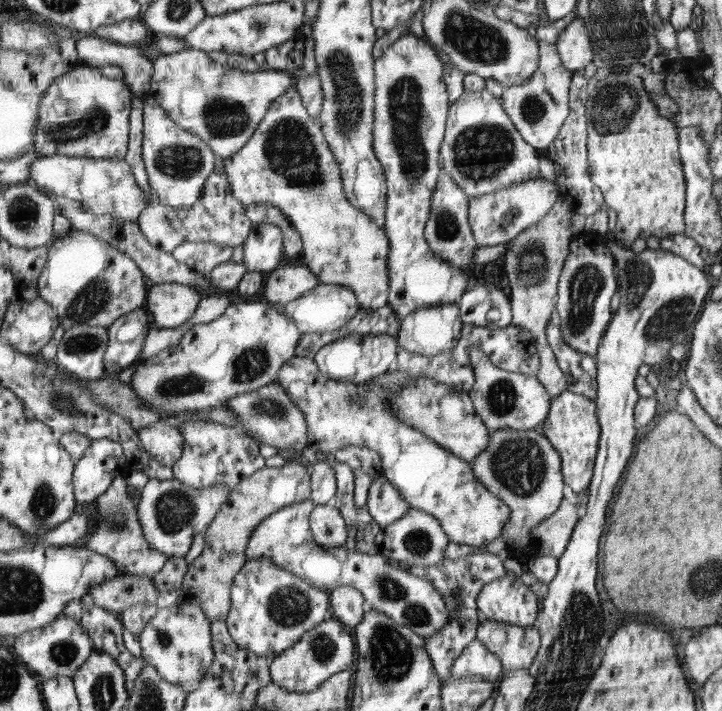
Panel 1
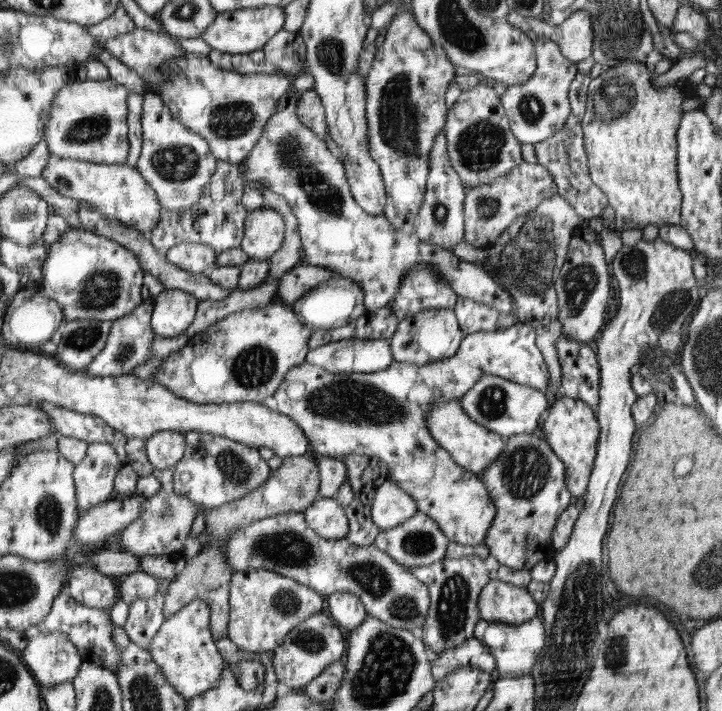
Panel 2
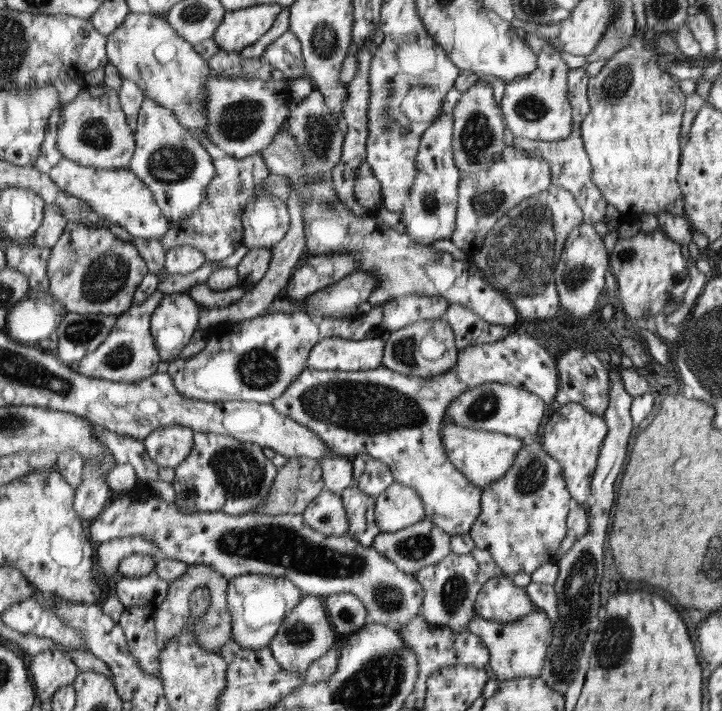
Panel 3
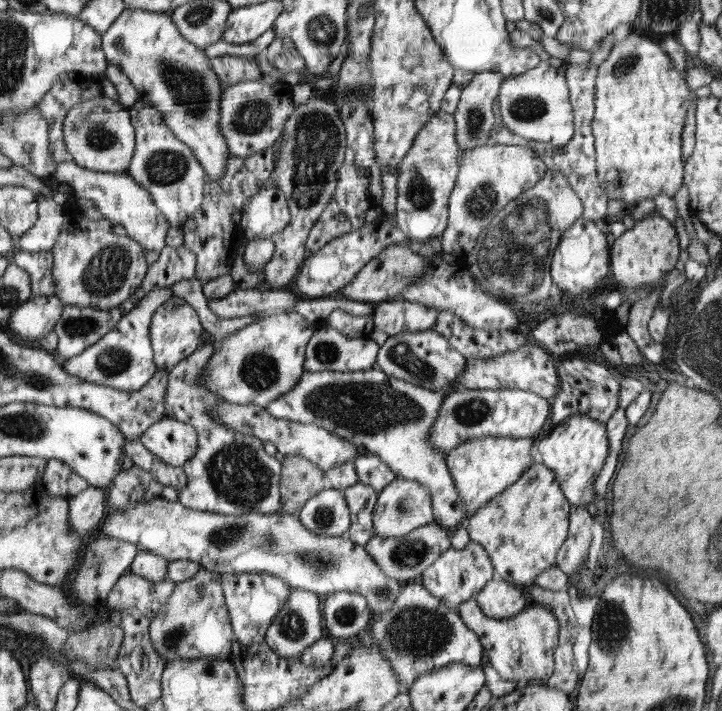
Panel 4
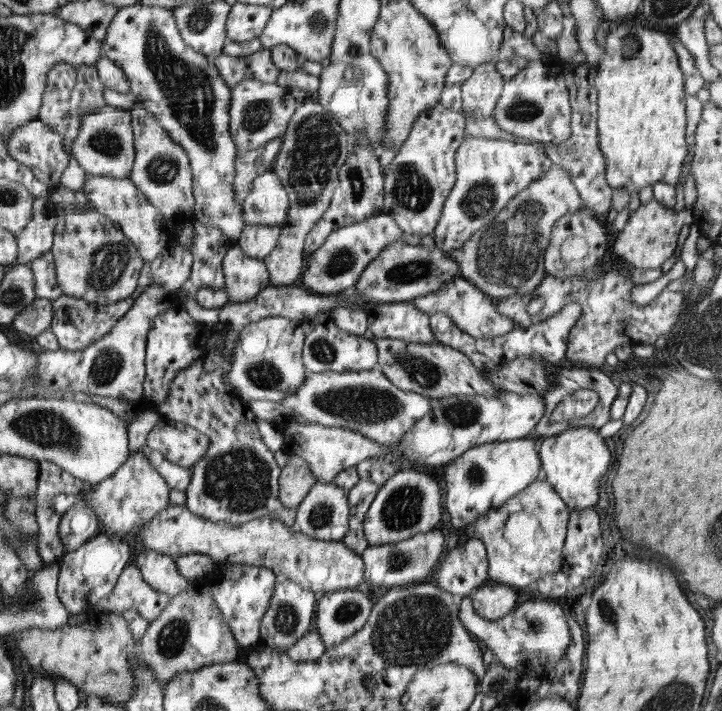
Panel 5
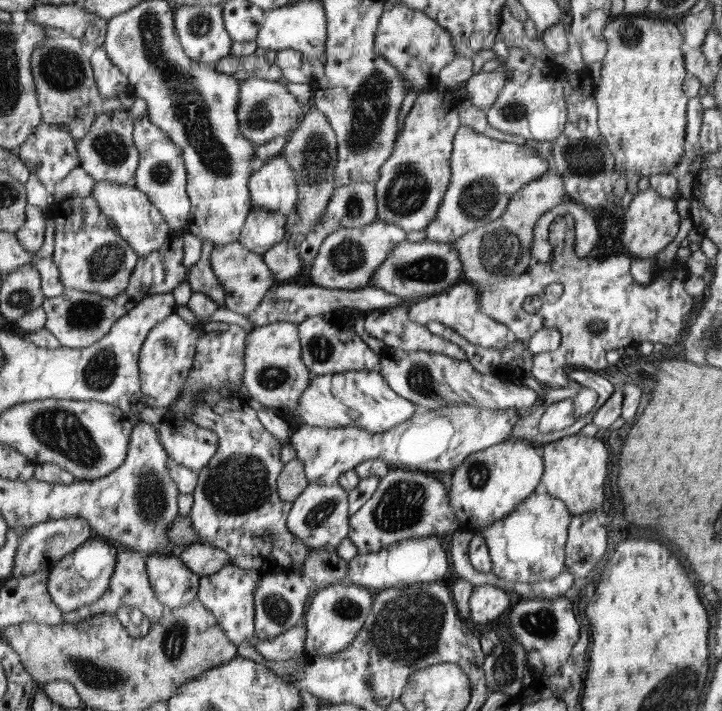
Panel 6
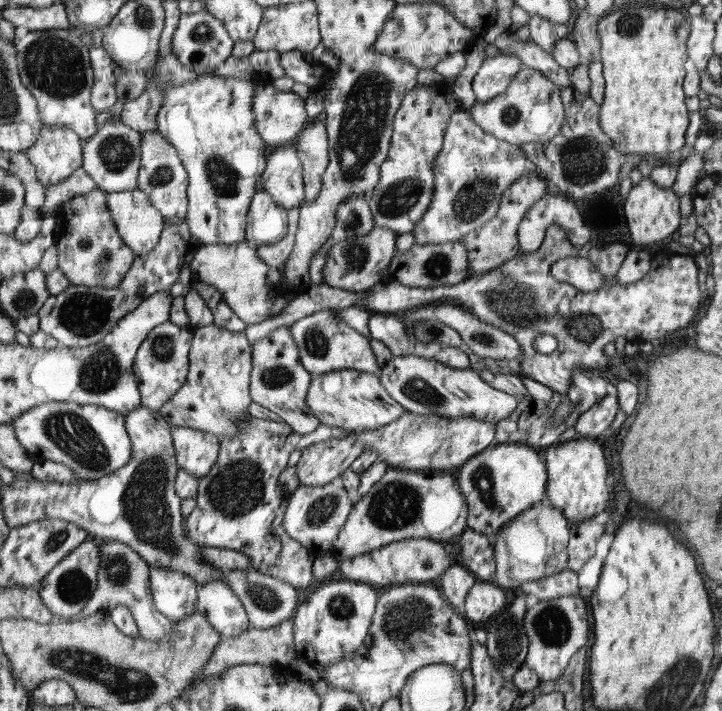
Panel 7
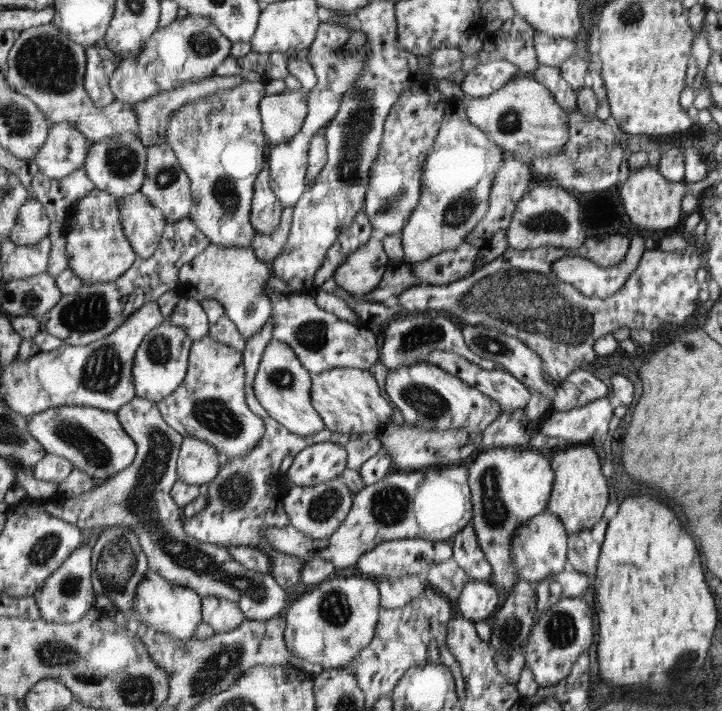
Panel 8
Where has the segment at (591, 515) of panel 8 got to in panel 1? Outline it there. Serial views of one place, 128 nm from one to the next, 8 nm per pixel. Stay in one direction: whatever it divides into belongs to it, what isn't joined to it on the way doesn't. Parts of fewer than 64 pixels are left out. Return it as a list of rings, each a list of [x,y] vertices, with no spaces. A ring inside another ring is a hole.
[[[567,388],[564,393],[553,398],[553,408],[545,419],[543,432],[561,454],[565,481],[576,494],[582,496],[592,482],[600,440],[596,402],[584,395],[574,394]]]

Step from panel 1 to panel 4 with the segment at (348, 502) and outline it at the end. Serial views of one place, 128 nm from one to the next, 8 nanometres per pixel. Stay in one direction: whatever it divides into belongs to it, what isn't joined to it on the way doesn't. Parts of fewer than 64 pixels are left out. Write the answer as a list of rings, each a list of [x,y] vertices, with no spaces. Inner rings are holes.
[[[358,482],[356,485],[344,489],[346,502],[349,502],[352,511],[352,524],[348,537],[356,544],[366,546],[375,536],[373,514],[376,512],[377,497],[380,492],[372,486]]]

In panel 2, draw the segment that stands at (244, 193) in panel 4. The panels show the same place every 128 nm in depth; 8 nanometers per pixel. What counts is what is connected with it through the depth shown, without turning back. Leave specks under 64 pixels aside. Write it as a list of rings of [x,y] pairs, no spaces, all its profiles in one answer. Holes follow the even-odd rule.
[[[218,162],[212,180],[205,186],[204,196],[185,211],[172,212],[161,207],[161,220],[156,228],[148,232],[152,245],[160,255],[167,255],[168,249],[182,243],[202,243],[210,245],[220,254],[226,250],[240,247],[245,236],[245,221],[248,212],[242,204],[244,192],[244,168],[242,164]]]

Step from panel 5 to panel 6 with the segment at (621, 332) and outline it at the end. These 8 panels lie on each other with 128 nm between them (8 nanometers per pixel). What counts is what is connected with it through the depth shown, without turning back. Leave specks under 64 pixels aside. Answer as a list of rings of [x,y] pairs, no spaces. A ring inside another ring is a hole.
[[[564,214],[554,218],[548,228],[548,241],[554,250],[552,262],[544,264],[538,262],[532,266],[528,273],[521,278],[508,278],[501,286],[490,286],[476,288],[481,302],[481,312],[504,323],[508,330],[514,332],[516,339],[527,342],[538,329],[544,327],[556,327],[561,334],[560,347],[550,353],[541,353],[532,356],[532,368],[529,371],[545,389],[560,388],[570,385],[566,374],[566,366],[572,370],[578,368],[589,368],[594,371],[598,368],[606,368],[606,353],[611,350],[628,347],[634,342],[654,342],[666,345],[676,343],[678,334],[682,330],[684,317],[692,310],[693,297],[688,295],[684,289],[685,280],[688,277],[688,269],[685,264],[673,262],[667,269],[659,268],[654,275],[653,282],[649,286],[639,284],[630,274],[631,256],[610,256],[606,260],[596,258],[578,258],[575,254],[575,228],[574,219],[571,214]],[[550,284],[562,284],[564,292],[556,302],[542,304],[539,312],[528,314],[524,310],[524,300],[528,297],[542,295],[544,289]]]

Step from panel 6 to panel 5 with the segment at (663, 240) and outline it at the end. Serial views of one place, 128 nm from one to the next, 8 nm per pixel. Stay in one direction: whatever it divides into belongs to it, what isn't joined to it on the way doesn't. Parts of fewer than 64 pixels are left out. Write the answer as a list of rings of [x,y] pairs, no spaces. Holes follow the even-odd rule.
[[[653,198],[646,204],[640,204],[638,209],[630,214],[628,223],[619,232],[612,250],[624,264],[628,264],[631,270],[635,268],[646,268],[646,270],[660,268],[676,252],[682,226],[692,224],[693,220],[691,209],[685,208],[677,211],[674,208],[666,208],[664,204],[660,204]]]

